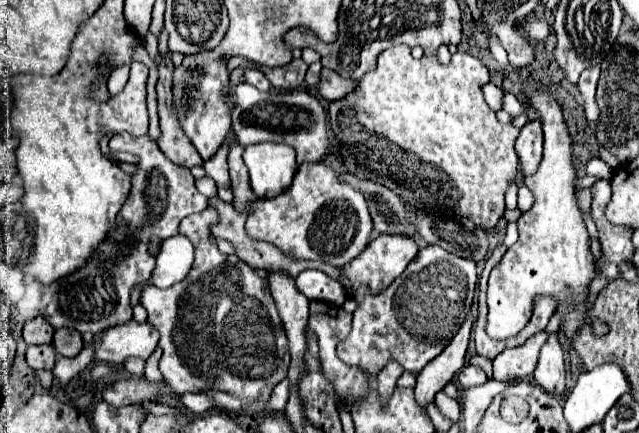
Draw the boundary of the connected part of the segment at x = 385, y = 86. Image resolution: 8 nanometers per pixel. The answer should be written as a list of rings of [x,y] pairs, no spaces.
[[[393,46],[385,52],[381,52],[377,56],[377,68],[367,72],[361,80],[359,80],[359,86],[355,92],[347,94],[345,98],[341,100],[335,100],[331,102],[329,106],[329,124],[331,124],[331,130],[335,134],[335,138],[339,140],[339,154],[343,158],[343,166],[349,174],[355,174],[357,178],[363,178],[363,180],[373,180],[377,184],[383,184],[387,186],[389,190],[397,192],[397,196],[405,202],[405,204],[413,204],[415,208],[421,208],[423,212],[453,212],[457,216],[469,216],[469,220],[473,220],[479,228],[483,228],[485,232],[493,230],[501,218],[501,210],[505,208],[505,202],[503,202],[503,196],[509,188],[509,182],[517,178],[517,166],[519,166],[519,158],[515,154],[515,140],[519,136],[519,130],[515,126],[505,126],[497,120],[495,112],[487,106],[485,98],[483,98],[483,92],[481,92],[481,86],[485,86],[489,82],[489,70],[471,54],[467,52],[455,52],[451,62],[447,66],[441,66],[439,60],[433,56],[433,58],[427,58],[423,56],[421,60],[415,60],[411,56],[411,48],[409,46]]]

